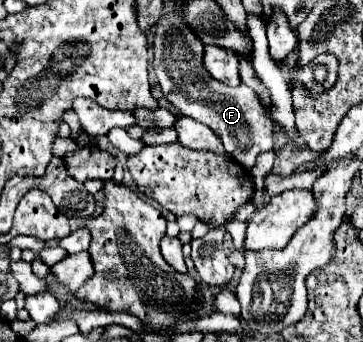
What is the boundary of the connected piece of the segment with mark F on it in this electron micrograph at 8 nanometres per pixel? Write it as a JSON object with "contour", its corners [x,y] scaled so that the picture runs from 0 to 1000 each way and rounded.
{"contour":[[[474,53],[474,64],[435,64],[424,82],[424,205],[435,222],[435,246],[457,281],[457,292],[496,327],[512,333],[573,374],[612,409],[623,444],[667,480],[678,497],[694,497],[705,480],[705,456],[716,444],[738,444],[755,427],[749,404],[749,351],[738,327],[722,316],[700,263],[678,246],[634,257],[601,234],[590,234],[556,193],[556,123],[540,99],[496,58]]]}

